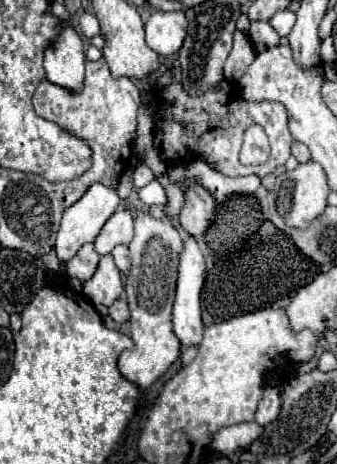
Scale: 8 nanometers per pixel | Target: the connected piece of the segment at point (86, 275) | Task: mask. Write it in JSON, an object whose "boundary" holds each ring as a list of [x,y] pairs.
{"boundary":[[[84,244],[74,258],[70,258],[68,262],[64,262],[64,272],[72,278],[78,278],[82,282],[90,280],[92,274],[96,272],[96,266],[98,266],[98,260],[100,256],[96,254],[94,246],[92,244]]]}

